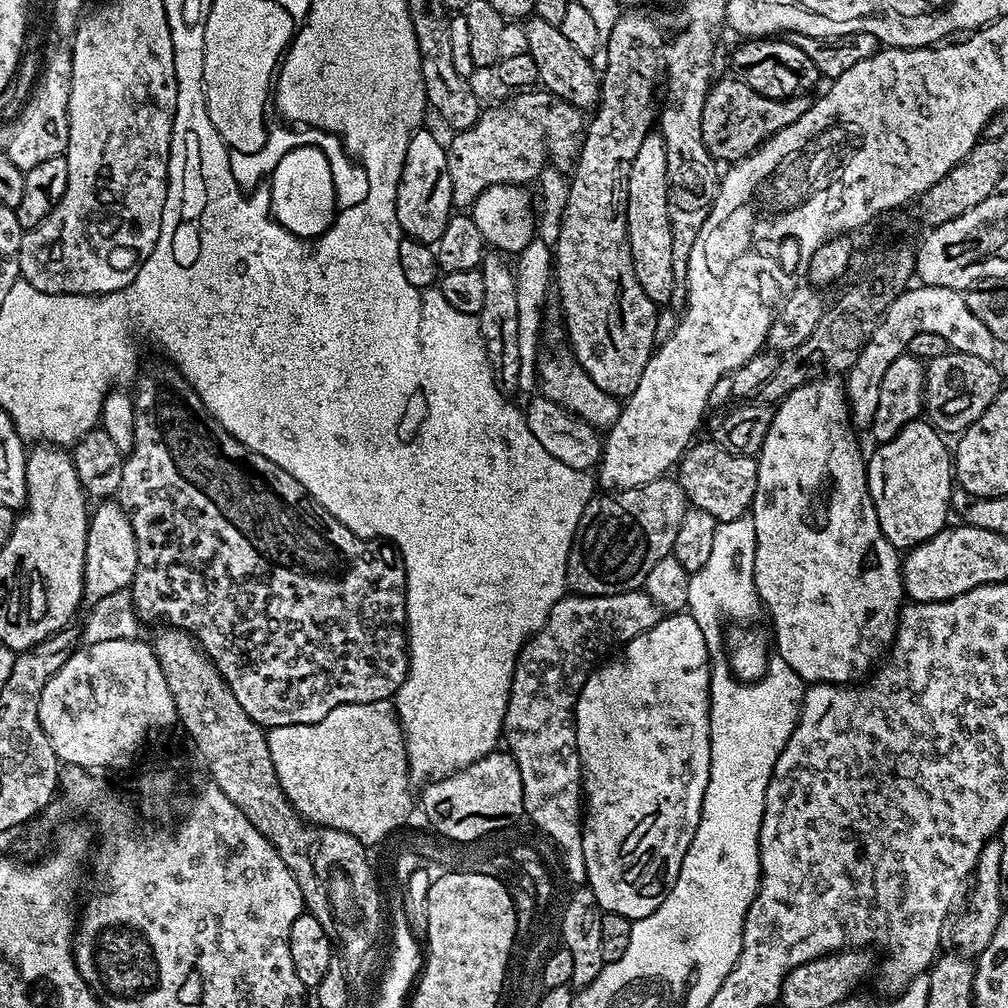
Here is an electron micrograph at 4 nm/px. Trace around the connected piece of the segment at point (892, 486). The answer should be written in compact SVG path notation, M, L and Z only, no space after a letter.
M927 419L912 420L893 440L879 445L873 456L866 460L868 469L868 489L878 514L878 526L882 534L898 550L907 550L915 544L934 538L949 523L948 503L954 489L954 456L944 445L945 437L933 428Z

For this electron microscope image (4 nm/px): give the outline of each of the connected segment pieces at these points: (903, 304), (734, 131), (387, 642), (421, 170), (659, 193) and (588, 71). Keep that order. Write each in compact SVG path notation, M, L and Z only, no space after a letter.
M942 286L909 287L908 291L903 292L884 312L884 317L878 322L874 334L858 354L858 362L854 362L854 366L846 373L850 420L857 429L867 429L872 423L874 409L878 407L878 390L882 387L882 377L885 376L890 362L905 355L910 346L910 338L922 334L923 331L946 338L949 349L974 354L974 358L983 360L997 359L998 341L994 334L990 334L990 330L986 330L986 322L982 322L974 314L974 310L966 306L963 291Z
M734 78L715 81L711 85L701 116L703 144L720 162L735 162L748 156L778 130L796 122L811 104L807 95L792 96L790 99L766 98L758 95L742 78Z
M183 378L176 380L135 381L134 399L134 446L124 457L122 486L118 503L124 507L134 526L138 542L138 570L130 585L133 606L141 621L164 620L165 625L189 632L204 653L214 662L222 678L230 686L238 706L250 714L250 718L261 728L278 726L302 726L322 722L330 710L347 704L369 704L375 700L391 701L402 682L408 676L408 637L406 635L406 578L404 565L391 564L376 549L375 543L358 538L334 514L327 512L298 482L290 478L282 466L274 466L270 458L262 458L250 450L238 438L234 438L206 410L202 398Z
M421 126L412 134L410 146L404 148L402 174L396 182L396 223L405 237L435 245L453 212L447 147L442 140L440 144L434 133L427 132L427 127Z
M658 130L649 132L644 138L628 174L627 236L635 277L643 293L657 306L664 306L678 288L678 276L676 280L675 233L669 218L667 150Z
M532 18L524 24L524 33L528 53L534 58L534 66L538 66L539 83L558 98L570 102L575 108L595 109L600 98L600 80L597 69L596 72L592 69L593 61L578 50L574 50L566 34L562 34L560 27L555 24Z

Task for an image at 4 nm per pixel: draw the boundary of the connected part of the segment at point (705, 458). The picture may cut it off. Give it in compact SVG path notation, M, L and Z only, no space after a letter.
M696 442L680 457L678 479L691 507L706 510L706 514L714 514L716 521L725 524L749 515L758 486L758 466L753 457L734 454L711 442Z

